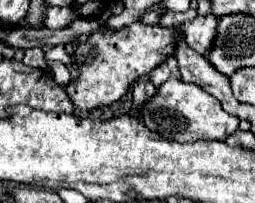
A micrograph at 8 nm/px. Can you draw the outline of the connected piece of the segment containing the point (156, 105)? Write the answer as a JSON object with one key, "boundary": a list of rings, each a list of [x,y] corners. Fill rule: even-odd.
{"boundary":[[[171,78],[157,88],[155,98],[141,108],[141,118],[149,130],[155,130],[163,138],[173,138],[177,142],[225,140],[239,128],[239,118],[227,114],[217,98],[199,90],[195,84],[187,84],[177,78]]]}

